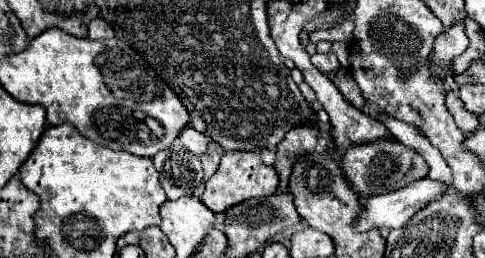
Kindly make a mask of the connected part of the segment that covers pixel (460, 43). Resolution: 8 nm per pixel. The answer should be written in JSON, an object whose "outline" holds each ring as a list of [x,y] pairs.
{"outline":[[[459,19],[455,21],[455,25],[451,25],[451,29],[443,29],[443,33],[439,35],[439,39],[433,45],[433,53],[435,59],[439,61],[439,65],[447,67],[459,53],[463,53],[469,45],[469,39],[465,35],[465,23]]]}

